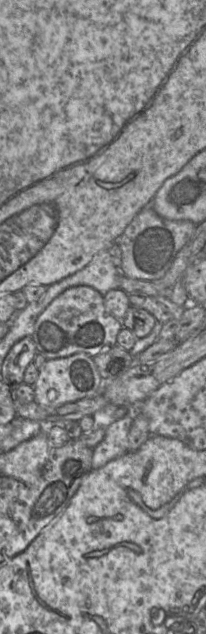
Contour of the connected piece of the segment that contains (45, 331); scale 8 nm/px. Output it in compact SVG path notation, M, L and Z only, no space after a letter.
M74 286L57 296L38 316L31 338L36 352L47 360L85 353L91 358L103 350L117 345L116 339L122 321L105 309L103 296L89 286Z

